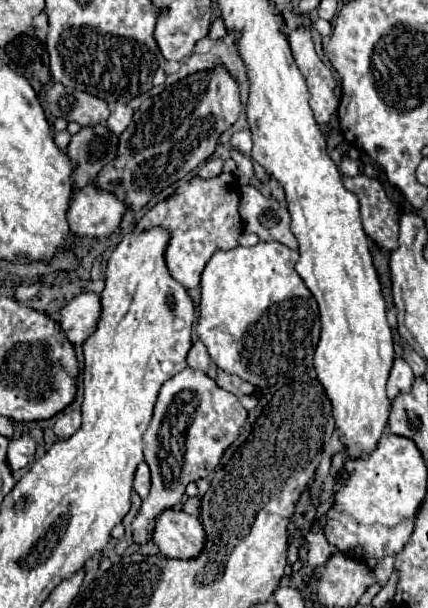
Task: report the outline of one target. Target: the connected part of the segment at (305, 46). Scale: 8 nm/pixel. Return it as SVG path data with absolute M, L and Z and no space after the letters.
M309 26L295 28L289 34L289 44L293 50L293 58L307 80L309 94L311 94L309 104L313 108L315 120L317 124L325 124L329 122L331 114L337 112L337 104L339 104L339 100L333 96L335 78L331 70L323 64L323 60L317 56Z

